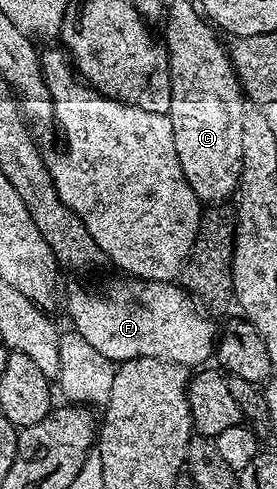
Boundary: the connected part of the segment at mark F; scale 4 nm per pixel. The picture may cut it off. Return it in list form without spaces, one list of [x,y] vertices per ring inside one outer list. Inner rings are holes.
[[[122,280],[108,291],[107,297],[98,297],[97,294],[86,293],[83,289],[75,289],[67,297],[67,313],[75,324],[72,325],[74,332],[80,333],[85,343],[89,343],[89,347],[101,351],[101,355],[105,355],[105,359],[113,363],[122,363],[138,357],[152,357],[178,365],[199,367],[206,362],[203,361],[206,357],[212,356],[217,344],[217,325],[215,329],[209,318],[199,314],[200,306],[182,285],[170,281]]]

